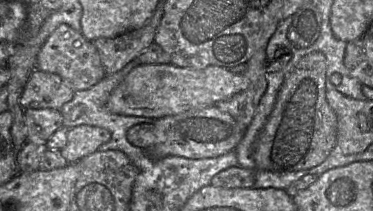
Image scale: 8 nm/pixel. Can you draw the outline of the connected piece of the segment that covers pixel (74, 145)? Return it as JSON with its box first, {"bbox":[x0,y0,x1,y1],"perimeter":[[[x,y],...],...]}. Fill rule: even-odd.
{"bbox":[60,125,111,163],"perimeter":[[[79,125],[68,129],[67,137],[68,142],[60,151],[68,163],[76,163],[99,151],[99,147],[111,139],[111,133],[104,128]]]}

